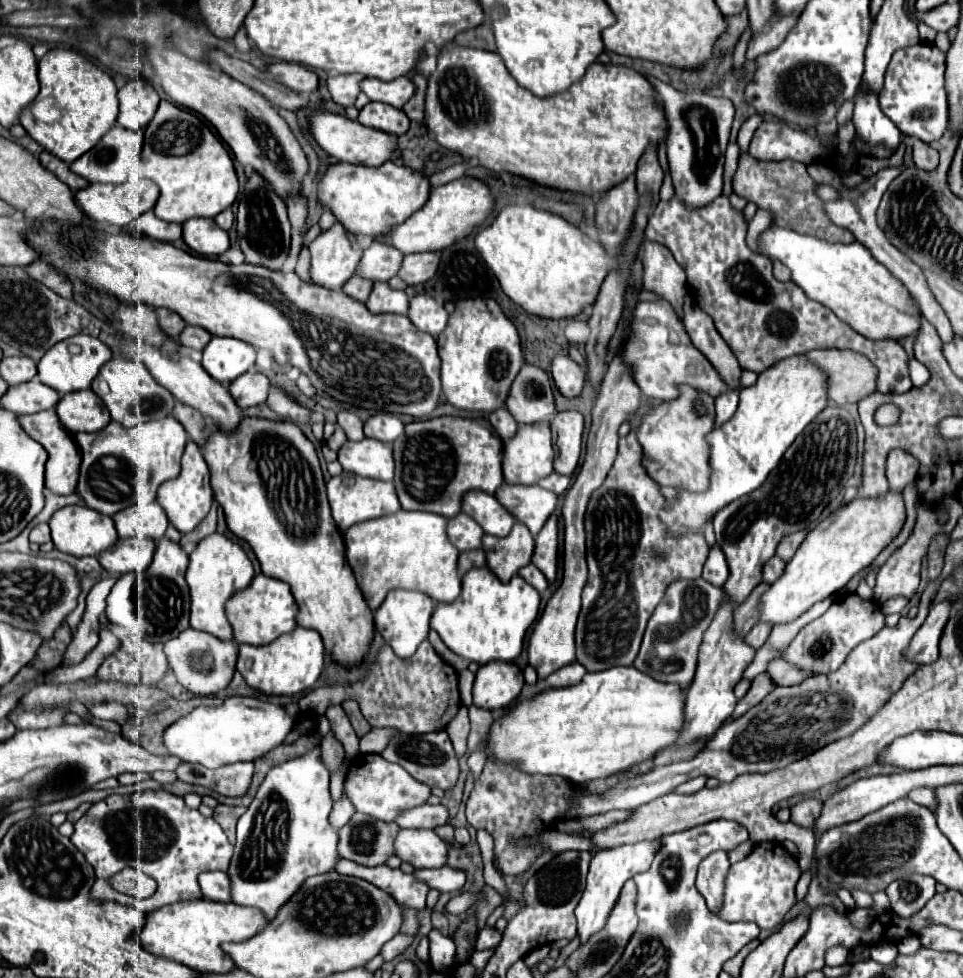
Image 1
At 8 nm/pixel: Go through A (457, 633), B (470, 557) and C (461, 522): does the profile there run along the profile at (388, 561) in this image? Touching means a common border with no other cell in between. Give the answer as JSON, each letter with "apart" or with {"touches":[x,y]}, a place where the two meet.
{"A":{"touches":[453,599]},"B":{"touches":[457,565]},"C":{"touches":[449,539]}}

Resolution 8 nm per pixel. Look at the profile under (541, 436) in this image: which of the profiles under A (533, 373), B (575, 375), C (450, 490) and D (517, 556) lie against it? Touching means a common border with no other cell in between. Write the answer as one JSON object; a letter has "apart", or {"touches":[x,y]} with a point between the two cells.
{"A":{"touches":[534,423]},"B":"apart","C":{"touches":[501,462]},"D":"apart"}

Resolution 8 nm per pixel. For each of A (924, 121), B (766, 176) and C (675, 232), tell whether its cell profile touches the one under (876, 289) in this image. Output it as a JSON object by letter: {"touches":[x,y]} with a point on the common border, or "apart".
{"A":"apart","B":{"touches":[812,235]},"C":{"touches":[839,317]}}

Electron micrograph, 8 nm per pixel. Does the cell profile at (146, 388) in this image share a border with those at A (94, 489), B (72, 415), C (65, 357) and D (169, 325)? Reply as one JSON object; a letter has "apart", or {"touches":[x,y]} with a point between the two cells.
{"A":{"touches":[122,424]},"B":{"touches":[102,401]},"C":{"touches":[98,372]},"D":"apart"}

